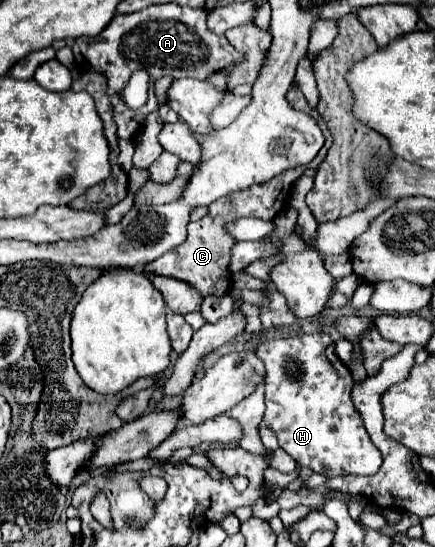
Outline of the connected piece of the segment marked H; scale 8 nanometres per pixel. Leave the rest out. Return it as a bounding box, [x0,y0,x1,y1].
[257,333,381,477]

